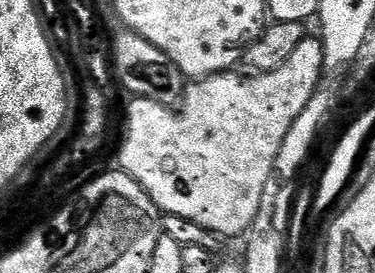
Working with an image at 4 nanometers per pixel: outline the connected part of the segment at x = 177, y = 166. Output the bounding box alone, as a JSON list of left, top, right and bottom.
[118,35,326,238]

